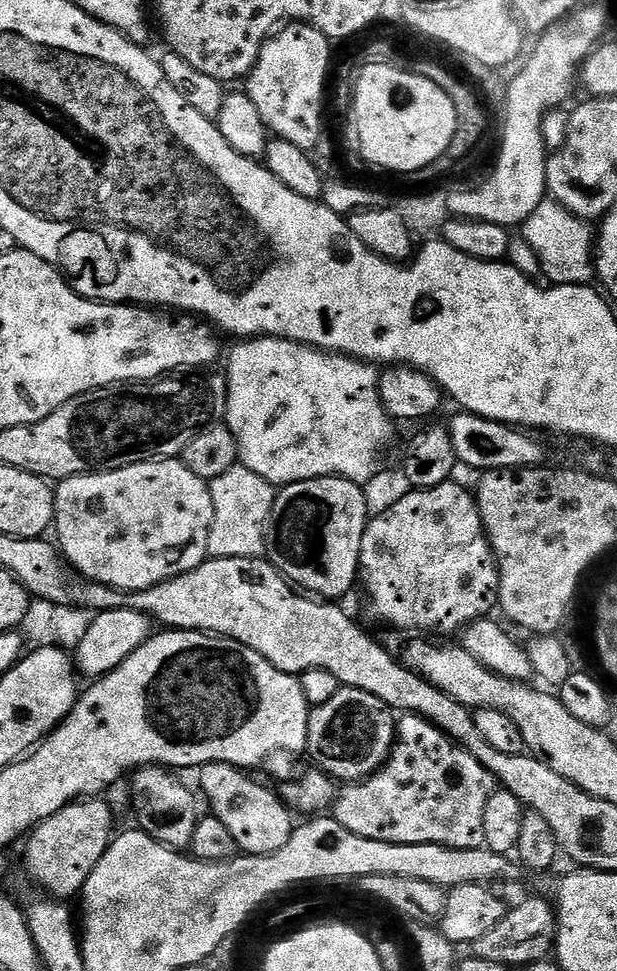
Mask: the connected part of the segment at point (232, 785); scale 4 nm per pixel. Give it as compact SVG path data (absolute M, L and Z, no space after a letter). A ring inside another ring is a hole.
M206 764L199 769L200 788L208 799L211 815L217 816L226 830L230 830L237 849L250 856L274 854L290 842L294 827L293 813L279 795L276 796L264 784L251 780L247 771L233 764Z

